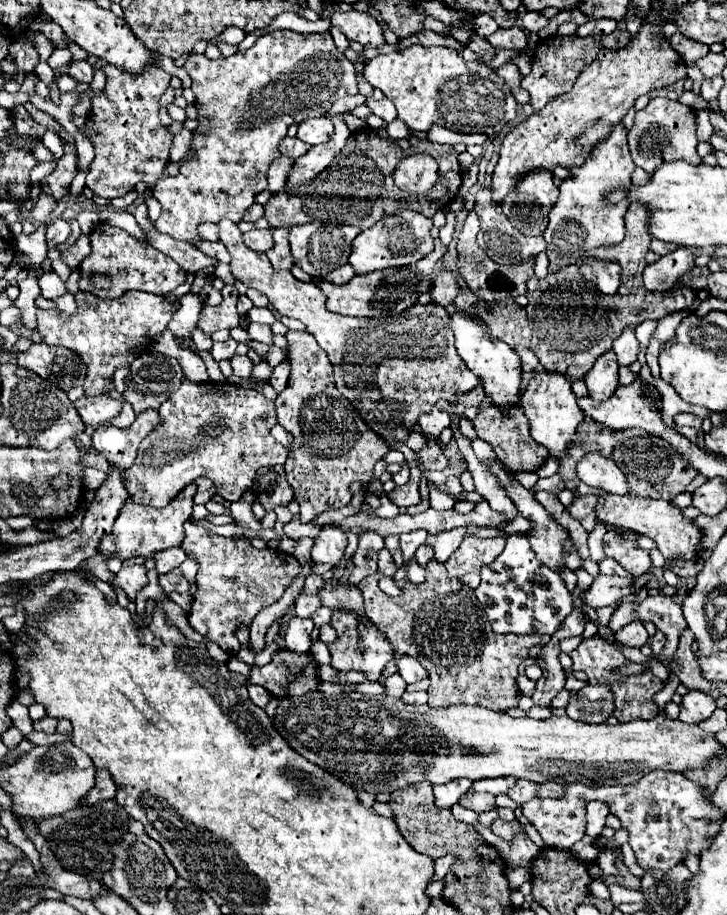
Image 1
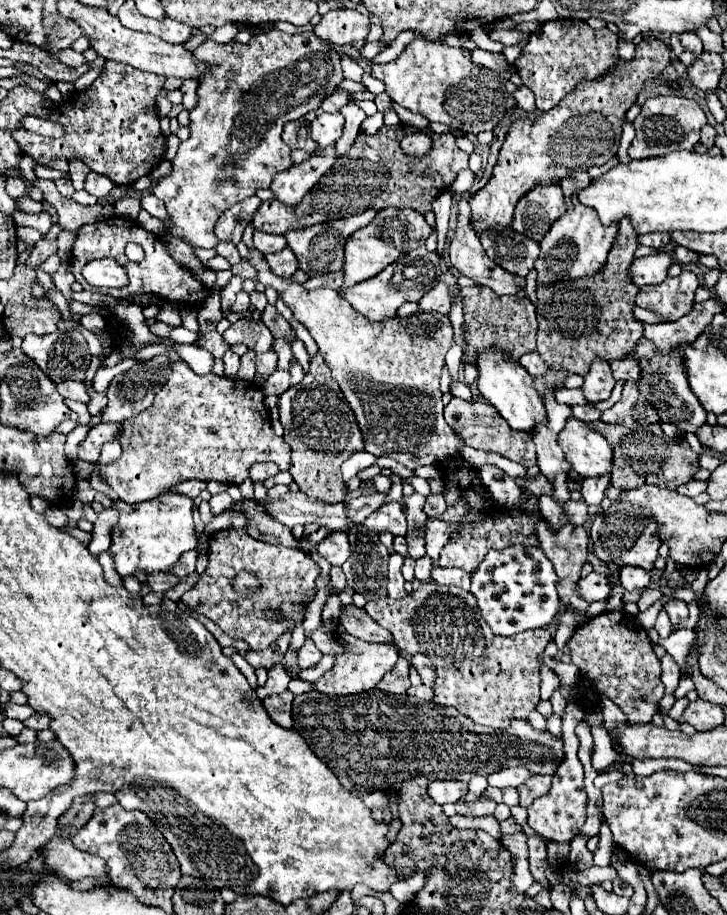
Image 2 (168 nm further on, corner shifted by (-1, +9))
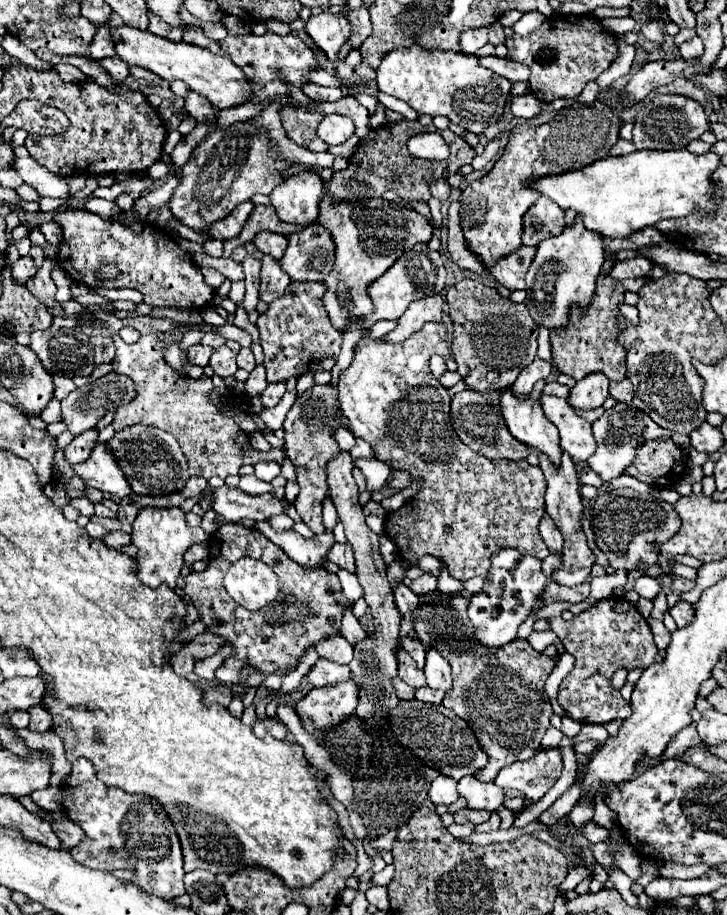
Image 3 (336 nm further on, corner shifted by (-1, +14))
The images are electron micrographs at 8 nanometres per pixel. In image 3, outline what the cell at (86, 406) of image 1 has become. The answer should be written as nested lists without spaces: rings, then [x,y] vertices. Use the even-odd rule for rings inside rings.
[[[55,376],[55,398],[63,400],[67,398],[73,390],[75,390],[75,382],[71,378],[63,378],[63,376]]]

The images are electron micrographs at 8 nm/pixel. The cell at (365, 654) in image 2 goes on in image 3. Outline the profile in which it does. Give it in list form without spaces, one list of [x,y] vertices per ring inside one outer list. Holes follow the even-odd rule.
[[[349,678],[323,688],[313,688],[309,694],[295,704],[295,710],[313,736],[319,736],[323,730],[329,730],[345,716],[349,716],[359,702],[359,686]]]

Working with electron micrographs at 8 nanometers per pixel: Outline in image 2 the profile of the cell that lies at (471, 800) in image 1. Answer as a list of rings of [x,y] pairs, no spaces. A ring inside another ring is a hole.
[[[477,799],[473,803],[463,803],[463,805],[455,805],[455,811],[457,815],[463,815],[463,817],[485,817],[485,815],[493,815],[497,803],[495,801],[483,801],[483,799]]]

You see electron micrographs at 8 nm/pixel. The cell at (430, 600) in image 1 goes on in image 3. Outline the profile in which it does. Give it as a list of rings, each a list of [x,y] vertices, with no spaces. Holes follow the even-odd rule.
[[[443,594],[443,598],[435,602],[421,604],[419,610],[415,608],[415,612],[411,612],[415,616],[413,632],[425,646],[435,646],[435,650],[451,664],[455,690],[445,694],[443,706],[451,708],[457,716],[471,724],[479,744],[483,744],[483,750],[489,756],[489,764],[479,772],[477,778],[491,782],[503,766],[533,756],[535,750],[531,748],[541,744],[553,714],[543,686],[555,668],[555,662],[521,638],[499,648],[487,648],[479,644],[467,616],[467,604],[467,598],[461,594]],[[477,678],[479,690],[475,690]]]

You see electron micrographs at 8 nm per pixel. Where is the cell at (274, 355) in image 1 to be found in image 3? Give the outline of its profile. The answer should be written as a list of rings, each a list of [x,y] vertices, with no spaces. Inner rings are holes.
[[[261,364],[255,366],[255,370],[251,372],[249,380],[245,382],[245,394],[249,396],[259,396],[267,386],[267,378],[265,378],[265,368]]]

